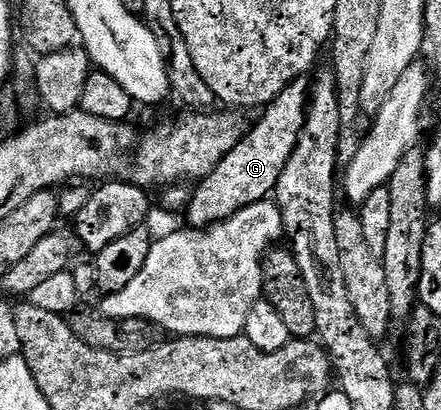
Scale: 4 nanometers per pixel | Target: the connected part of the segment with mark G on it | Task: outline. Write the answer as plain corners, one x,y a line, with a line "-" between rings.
309,79
293,80
275,100
261,109
262,117
259,118
258,125
255,128
253,125
237,146
203,180
197,181
195,188
198,189
193,189
190,201
184,209
184,216
190,219
191,229
209,230
248,206
267,199
277,189
280,176
284,174
284,166
288,166
288,158
292,158
292,150
296,150
296,142
304,130
311,87

